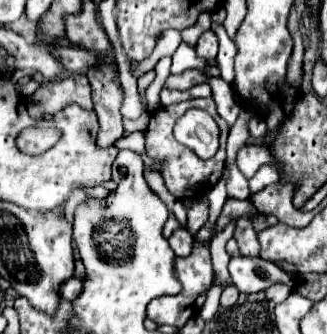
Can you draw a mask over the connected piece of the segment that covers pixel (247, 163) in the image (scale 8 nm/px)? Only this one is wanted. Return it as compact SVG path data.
M244 145L238 151L238 169L244 173L244 177L252 177L258 171L258 167L272 163L272 161L280 169L280 163L270 155L268 149L264 149L260 145Z

